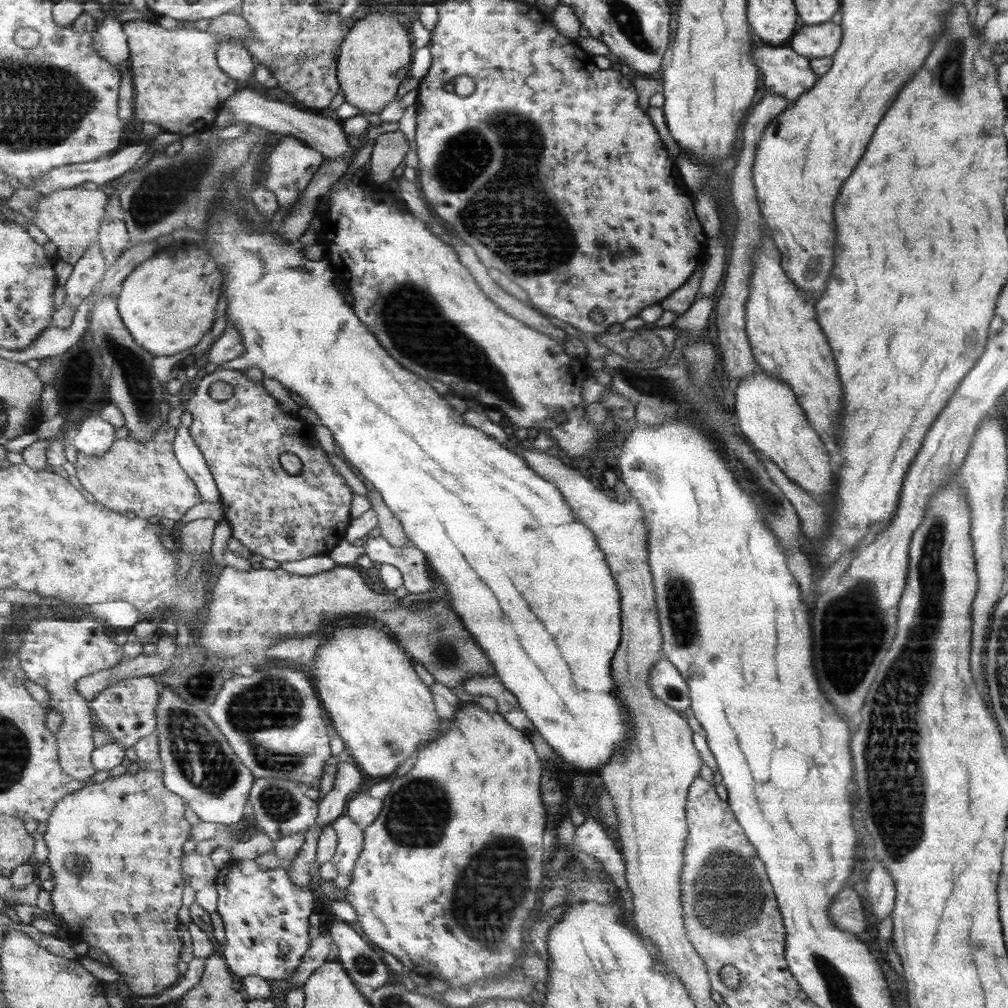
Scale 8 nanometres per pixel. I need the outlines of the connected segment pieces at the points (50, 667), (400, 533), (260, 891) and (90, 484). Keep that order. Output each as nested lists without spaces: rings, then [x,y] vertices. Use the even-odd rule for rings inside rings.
[[[33,618],[26,624],[26,634],[14,661],[28,674],[28,679],[48,691],[49,706],[57,710],[63,720],[56,733],[60,748],[60,763],[63,770],[71,776],[87,781],[95,774],[96,766],[92,755],[95,749],[94,717],[88,700],[76,693],[77,682],[100,670],[119,665],[127,658],[124,645],[114,642],[105,634],[106,624],[96,618]]]
[[[372,484],[367,486],[366,498],[369,500],[371,508],[375,510],[379,517],[379,529],[381,529],[380,535],[382,535],[393,546],[400,546],[405,548],[406,544],[410,543],[399,518],[395,516],[395,513],[385,504],[385,500],[381,498],[379,492],[374,488]]]
[[[256,859],[242,863],[228,862],[219,876],[218,914],[223,920],[226,936],[221,954],[229,964],[229,970],[239,979],[259,976],[271,981],[291,982],[301,968],[303,956],[308,954],[307,950],[312,946],[309,940],[309,916],[314,913],[313,892],[307,886],[297,886],[286,868],[261,866]]]
[[[165,423],[154,434],[154,437],[147,442],[141,442],[140,439],[128,436],[127,438],[118,438],[113,443],[112,449],[103,456],[93,456],[78,452],[78,458],[75,463],[76,477],[96,502],[109,507],[111,510],[146,519],[158,516],[161,522],[172,523],[179,521],[187,514],[187,510],[191,510],[193,506],[201,504],[203,498],[201,497],[201,492],[197,489],[195,481],[187,475],[187,472],[180,466],[179,460],[176,458],[174,442],[177,435],[178,429]]]

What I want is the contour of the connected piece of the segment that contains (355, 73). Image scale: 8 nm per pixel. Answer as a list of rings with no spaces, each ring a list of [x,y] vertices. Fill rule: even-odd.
[[[383,7],[357,20],[337,54],[337,72],[345,100],[361,112],[379,115],[393,99],[405,78],[411,76],[413,42],[410,30],[397,19],[392,9]]]

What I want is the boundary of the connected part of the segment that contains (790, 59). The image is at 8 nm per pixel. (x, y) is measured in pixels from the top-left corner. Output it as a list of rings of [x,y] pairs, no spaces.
[[[753,46],[752,58],[764,80],[764,90],[785,100],[795,100],[817,80],[808,59],[788,47]]]

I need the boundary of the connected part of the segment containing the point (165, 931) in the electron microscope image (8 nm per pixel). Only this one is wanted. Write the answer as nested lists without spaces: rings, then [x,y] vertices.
[[[141,766],[135,774],[123,773],[118,777],[109,777],[102,783],[86,784],[81,790],[76,790],[75,793],[71,793],[68,797],[60,800],[53,811],[52,817],[47,822],[47,831],[44,833],[43,839],[49,850],[47,860],[52,869],[51,878],[54,881],[54,889],[51,891],[54,914],[63,922],[63,926],[72,942],[86,943],[91,947],[101,949],[111,960],[109,966],[127,979],[129,988],[138,996],[159,995],[179,980],[179,968],[177,966],[181,962],[183,942],[179,938],[177,916],[179,916],[179,910],[184,904],[183,846],[187,844],[187,840],[190,840],[192,836],[192,824],[186,819],[186,807],[185,799],[166,786],[162,767]]]

